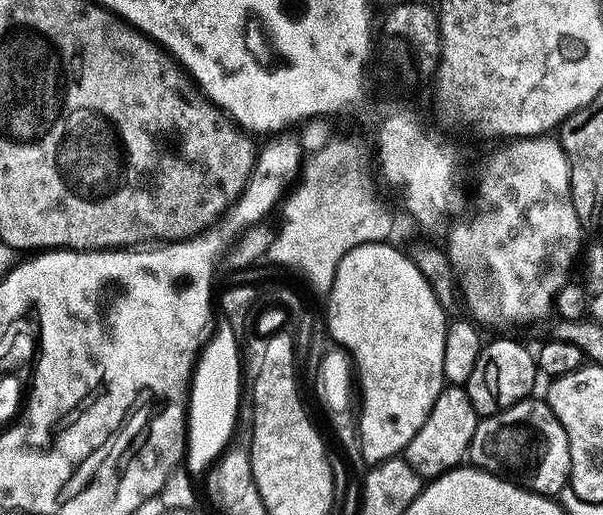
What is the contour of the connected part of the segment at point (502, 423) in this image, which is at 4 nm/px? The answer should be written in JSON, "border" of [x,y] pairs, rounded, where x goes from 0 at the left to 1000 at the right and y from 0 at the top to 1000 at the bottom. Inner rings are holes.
{"border":[[[886,777],[864,779],[823,806],[798,812],[789,845],[783,845],[776,895],[784,909],[834,926],[864,950],[919,965],[945,932],[942,845],[935,845],[935,829],[929,829],[904,777]]]}

